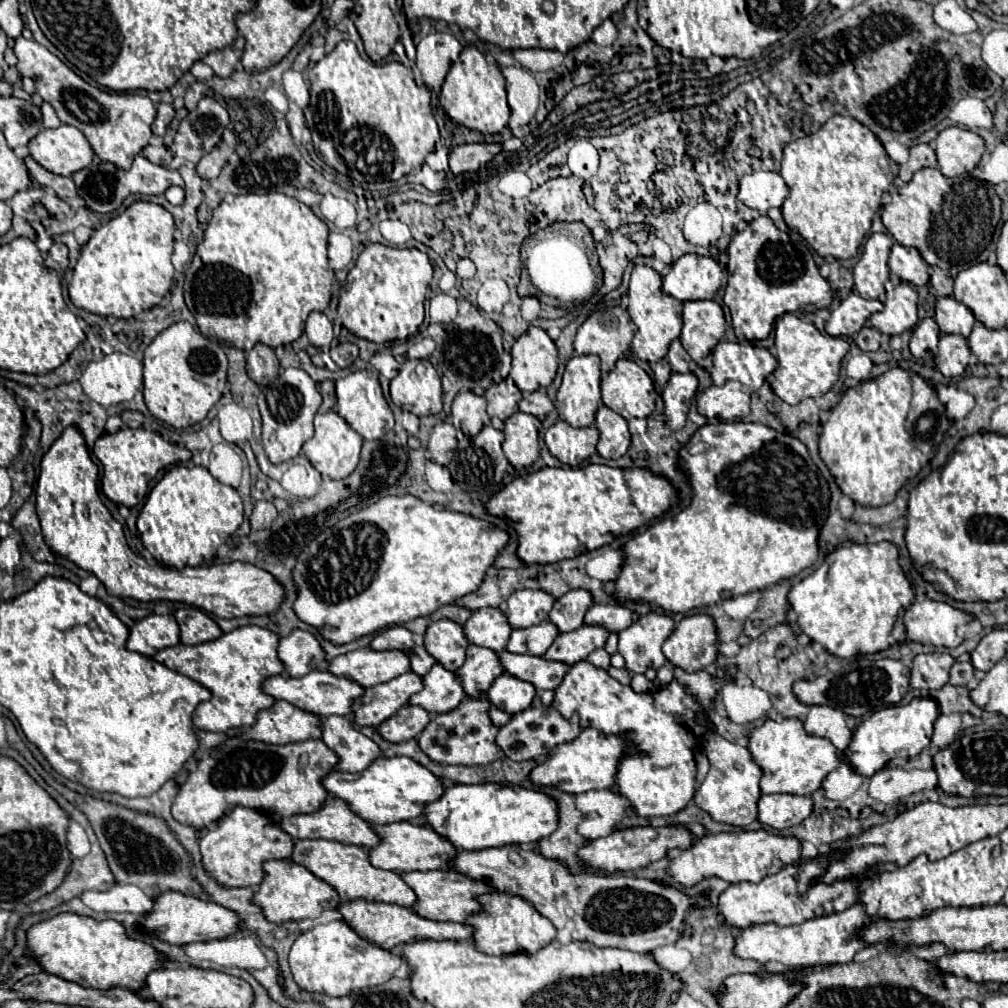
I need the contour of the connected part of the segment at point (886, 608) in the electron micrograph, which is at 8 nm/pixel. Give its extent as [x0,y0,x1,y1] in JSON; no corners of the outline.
[787,541,915,658]

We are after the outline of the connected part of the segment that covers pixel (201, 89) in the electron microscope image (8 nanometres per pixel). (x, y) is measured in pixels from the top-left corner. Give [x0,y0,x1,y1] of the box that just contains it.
[185,82,209,110]

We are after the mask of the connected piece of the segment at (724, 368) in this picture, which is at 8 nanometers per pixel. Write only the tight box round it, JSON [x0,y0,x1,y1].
[713,341,777,392]

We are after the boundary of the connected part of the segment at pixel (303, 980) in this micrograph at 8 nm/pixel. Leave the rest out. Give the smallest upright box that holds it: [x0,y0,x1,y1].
[289,920,401,998]

